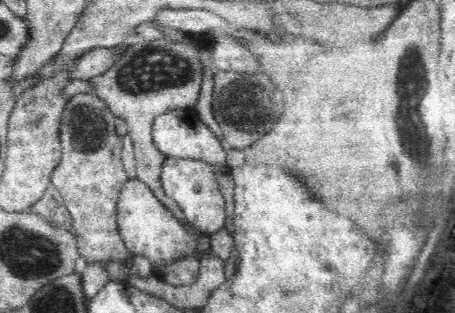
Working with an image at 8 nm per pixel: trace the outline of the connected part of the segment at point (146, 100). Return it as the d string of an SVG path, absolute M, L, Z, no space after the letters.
M166 38L141 40L130 46L120 44L111 48L98 48L79 57L69 71L73 79L87 80L94 86L92 93L111 108L115 117L125 120L127 134L133 140L136 178L146 183L156 198L181 223L188 223L183 210L165 194L159 178L165 156L153 143L152 127L158 115L171 109L191 108L197 103L203 79L203 64L197 47L208 51L207 43L185 45Z

